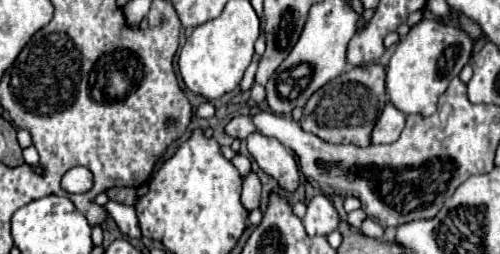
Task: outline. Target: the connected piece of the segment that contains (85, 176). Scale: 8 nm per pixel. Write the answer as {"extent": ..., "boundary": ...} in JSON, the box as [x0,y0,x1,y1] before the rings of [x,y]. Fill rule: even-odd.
{"extent":[62,166,94,194],"boundary":[[[74,166],[62,176],[62,188],[72,194],[84,194],[92,188],[94,176],[86,166]]]}

